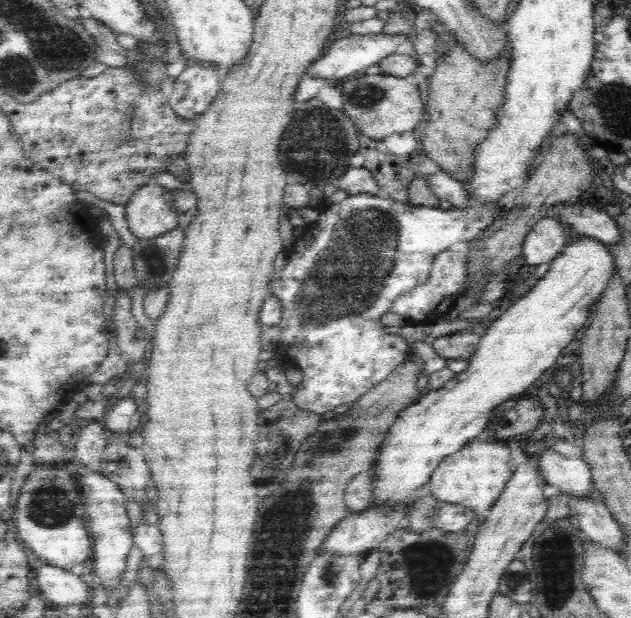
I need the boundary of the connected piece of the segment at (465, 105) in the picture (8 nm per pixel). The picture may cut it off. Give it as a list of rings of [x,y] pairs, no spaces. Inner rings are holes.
[[[439,21],[432,22],[431,27],[437,33],[441,54],[427,78],[428,95],[424,108],[430,117],[421,134],[423,152],[426,158],[440,166],[439,170],[461,184],[467,184],[472,176],[474,152],[487,140],[489,129],[496,124],[498,109],[504,102],[510,63],[503,55],[481,63],[477,57],[469,55],[457,42],[457,37]]]

